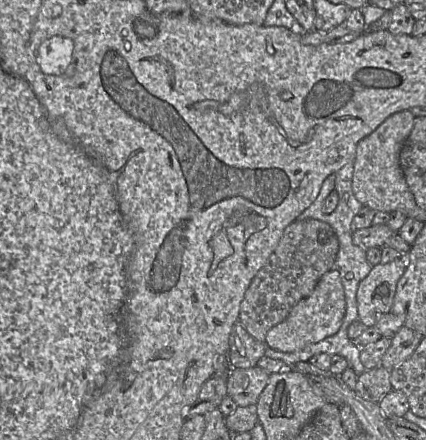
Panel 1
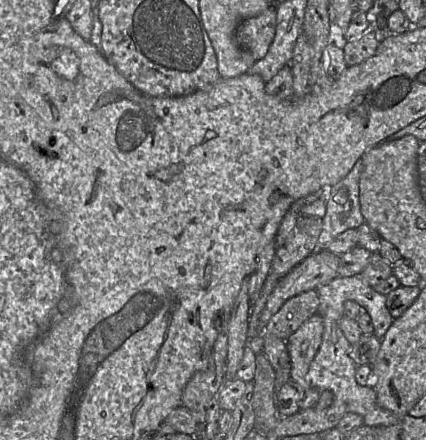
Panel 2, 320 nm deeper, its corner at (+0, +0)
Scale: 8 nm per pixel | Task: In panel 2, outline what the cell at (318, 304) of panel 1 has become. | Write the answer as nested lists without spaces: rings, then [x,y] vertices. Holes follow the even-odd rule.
[[[316,313],[286,340],[291,364],[290,380],[301,391],[310,387],[305,377],[321,345],[323,330],[323,319]]]

